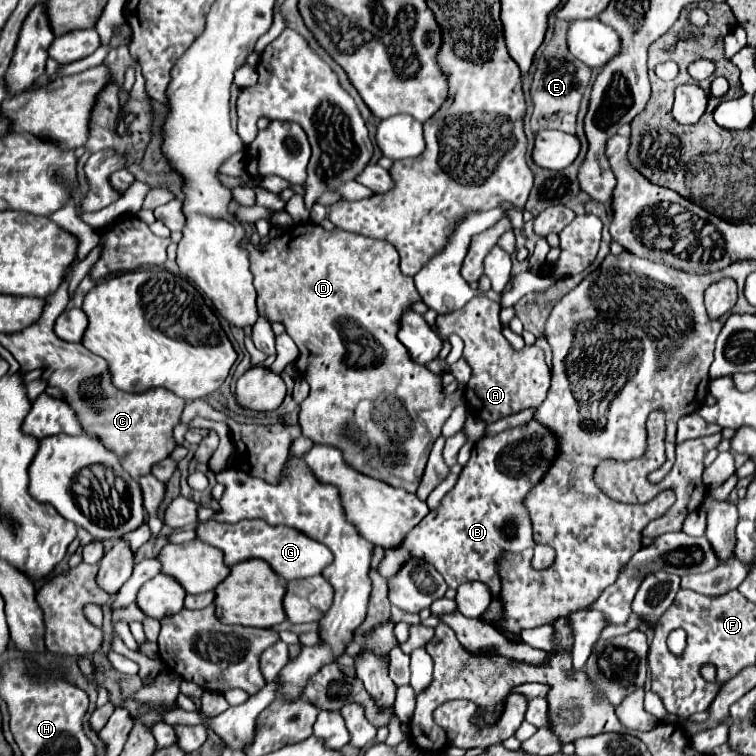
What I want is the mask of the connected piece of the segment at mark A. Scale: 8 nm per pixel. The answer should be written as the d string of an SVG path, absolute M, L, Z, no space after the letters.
M477 295L463 309L437 317L437 327L443 339L457 333L465 343L463 357L471 367L465 399L469 411L485 423L519 413L525 407L539 407L547 397L547 387L551 381L551 371L545 363L543 351L537 345L525 347L523 351L513 351L509 341L501 335L499 311L501 307L495 305L495 301L485 295Z

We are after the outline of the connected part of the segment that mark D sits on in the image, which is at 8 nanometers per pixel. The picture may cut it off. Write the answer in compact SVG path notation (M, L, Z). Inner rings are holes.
M315 223L293 225L283 235L259 247L251 239L243 239L241 247L249 251L259 315L269 323L283 323L301 353L295 365L311 387L299 411L301 433L317 445L337 447L345 463L359 473L415 493L427 465L429 449L441 435L441 427L449 419L451 409L463 403L463 393L455 391L453 395L445 395L441 377L433 375L427 367L419 367L409 357L407 347L397 339L399 315L421 301L421 295L413 279L399 271L395 247L387 241L343 229L325 231Z

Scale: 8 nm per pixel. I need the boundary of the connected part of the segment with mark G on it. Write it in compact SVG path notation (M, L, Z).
M245 519L239 523L219 523L219 521L201 521L195 527L197 539L201 539L207 545L213 545L223 551L225 565L233 567L235 563L247 561L247 559L263 559L271 565L271 569L281 575L285 581L303 579L311 575L319 575L323 567L331 563L331 551L321 545L319 541L307 537L303 531L285 527L285 525L269 525L263 519Z

